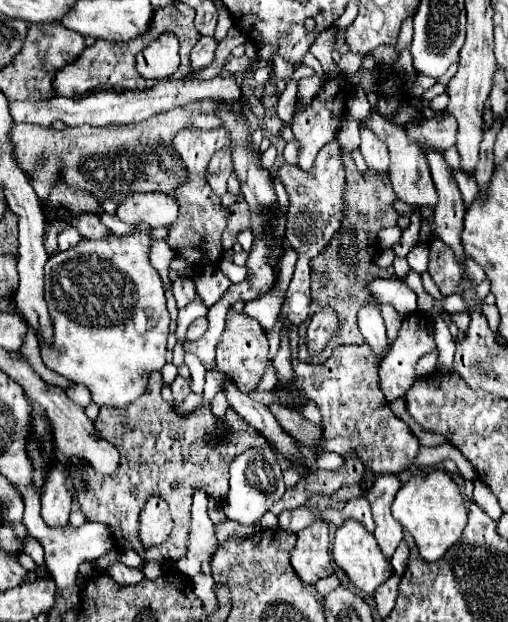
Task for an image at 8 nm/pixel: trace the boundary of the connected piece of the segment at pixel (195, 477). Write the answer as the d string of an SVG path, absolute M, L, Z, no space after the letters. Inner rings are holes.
M160 373L150 375L148 395L150 395L150 411L144 413L144 409L138 413L138 421L134 421L132 429L124 423L124 411L102 407L100 415L94 423L100 437L110 441L122 457L122 465L116 475L104 477L96 473L92 467L88 469L90 475L90 489L82 491L76 489L78 503L82 513L88 517L88 521L104 523L112 529L116 545L122 549L134 549L140 553L144 561L158 561L168 563L176 561L188 551L188 527L190 527L192 491L194 487L204 489L214 499L226 499L228 495L228 465L234 459L234 455L244 453L252 447L264 447L276 451L276 447L262 437L250 423L240 419L240 415L234 409L228 409L224 415L224 423L216 423L216 419L210 415L210 409L200 409L190 415L178 415L160 395L162 389L162 377ZM160 495L168 507L170 515L174 519L174 529L170 537L154 545L150 549L144 549L140 537L130 537L130 529L138 525L140 507L148 501L148 497Z

